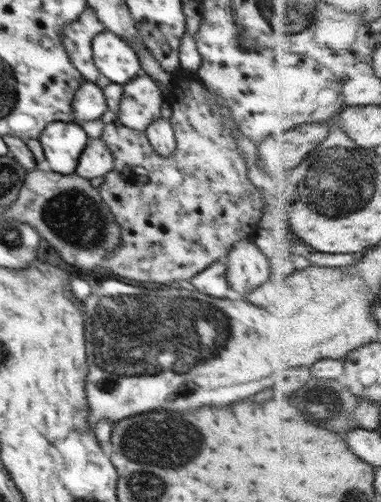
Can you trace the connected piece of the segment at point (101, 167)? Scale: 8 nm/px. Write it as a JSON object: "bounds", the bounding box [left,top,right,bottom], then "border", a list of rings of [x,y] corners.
{"bounds":[74,137,114,178],"border":[[[100,137],[88,141],[82,151],[74,173],[84,178],[98,178],[114,168],[114,157],[107,144]]]}

